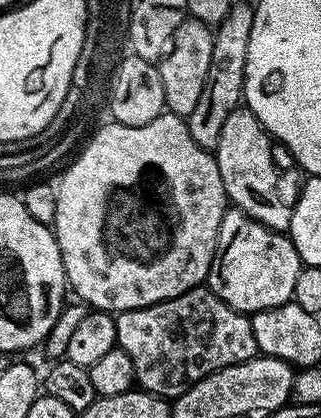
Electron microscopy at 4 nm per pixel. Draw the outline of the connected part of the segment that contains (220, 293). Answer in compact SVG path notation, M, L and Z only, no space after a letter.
M232 206L225 211L218 230L206 287L234 310L245 314L261 312L293 299L294 284L301 267L302 261L291 236L267 228L241 208Z

